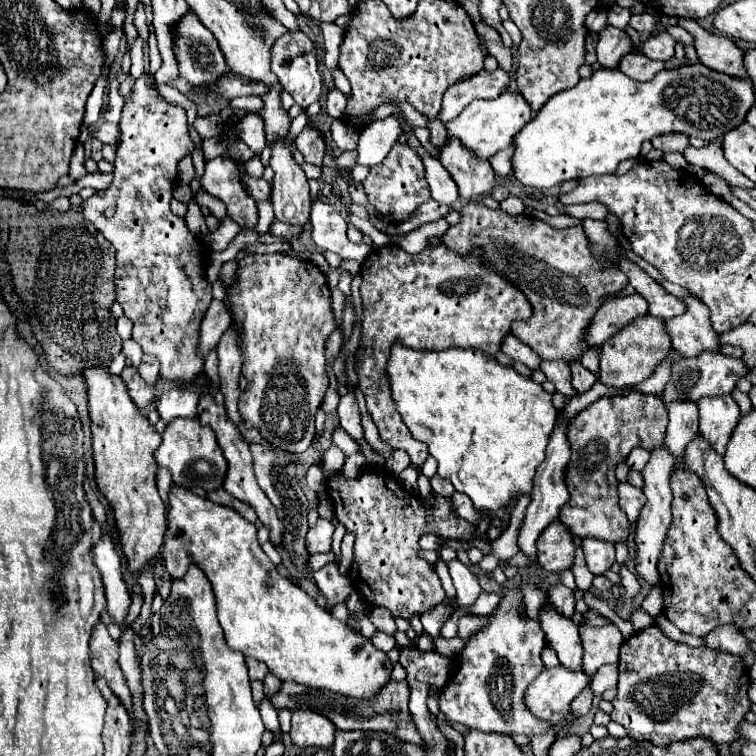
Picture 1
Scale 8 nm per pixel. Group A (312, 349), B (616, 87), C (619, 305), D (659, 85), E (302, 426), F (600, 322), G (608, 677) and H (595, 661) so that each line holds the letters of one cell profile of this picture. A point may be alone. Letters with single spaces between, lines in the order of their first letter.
A E
B D
C F
G
H

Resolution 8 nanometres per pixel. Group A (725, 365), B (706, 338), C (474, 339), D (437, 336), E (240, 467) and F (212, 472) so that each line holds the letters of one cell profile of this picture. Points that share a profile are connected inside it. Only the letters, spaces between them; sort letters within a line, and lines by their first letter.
A
B
C D
E
F

